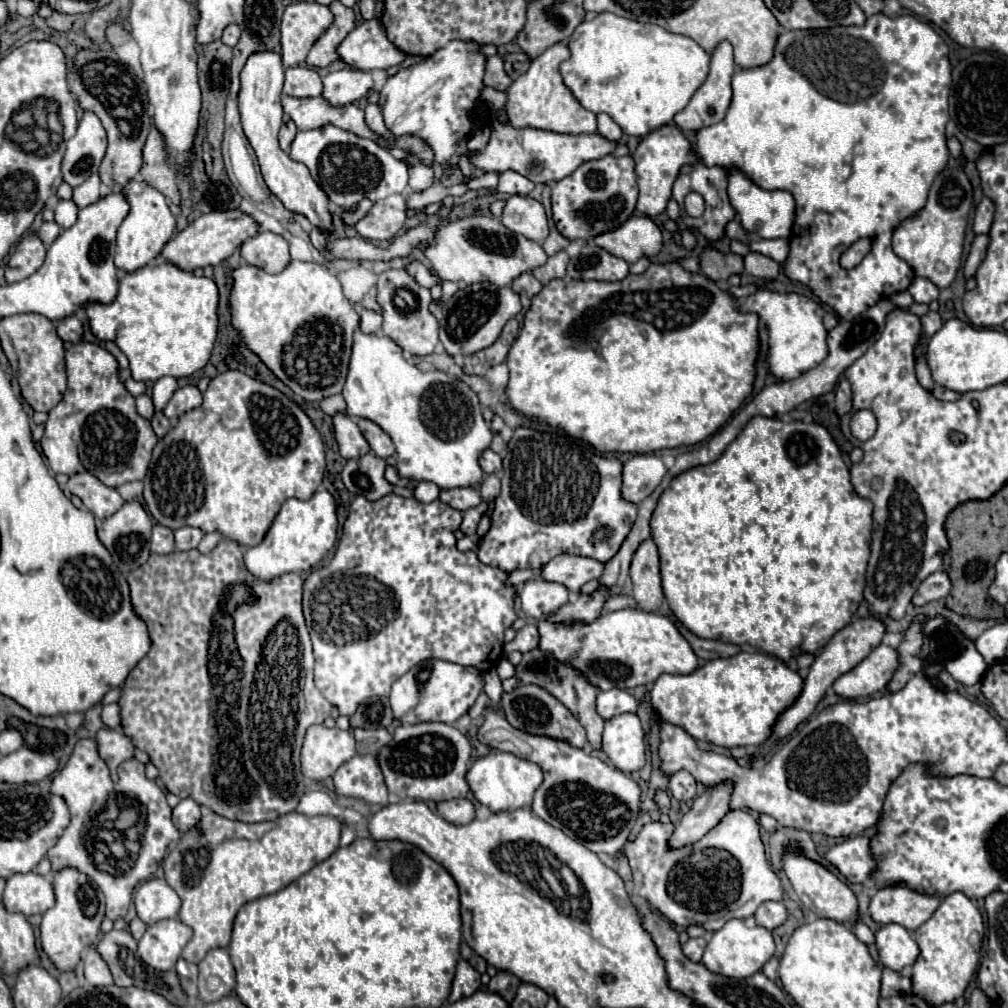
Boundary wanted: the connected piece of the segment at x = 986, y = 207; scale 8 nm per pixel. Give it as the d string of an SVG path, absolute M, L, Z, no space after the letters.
M982 198L982 202L976 206L974 212L974 224L972 224L972 232L976 236L980 234L988 234L990 226L992 226L992 218L994 218L994 204L990 198Z

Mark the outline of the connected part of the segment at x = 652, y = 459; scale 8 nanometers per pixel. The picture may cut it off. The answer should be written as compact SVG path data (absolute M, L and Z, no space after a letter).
M654 454L632 456L622 470L622 496L628 502L640 504L646 496L654 492L664 474L666 466L660 456Z

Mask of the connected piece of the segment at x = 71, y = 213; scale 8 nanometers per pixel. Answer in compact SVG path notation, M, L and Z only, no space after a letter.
M60 200L56 206L56 224L62 228L70 228L76 222L78 206L72 200Z

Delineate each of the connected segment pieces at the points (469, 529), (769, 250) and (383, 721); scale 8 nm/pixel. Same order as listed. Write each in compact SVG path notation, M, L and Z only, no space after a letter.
M486 504L484 506L476 506L476 508L470 508L470 512L464 512L464 518L462 518L462 524L460 524L460 530L468 536L476 534L476 526L482 518L482 514L486 512Z
M754 238L750 240L750 250L752 252L760 252L770 256L772 260L776 260L778 264L782 264L788 256L788 240L786 238L778 238L778 240L764 240L764 238Z
M370 698L358 706L358 710L350 716L352 728L376 730L376 728L390 728L394 722L392 708L388 698Z

